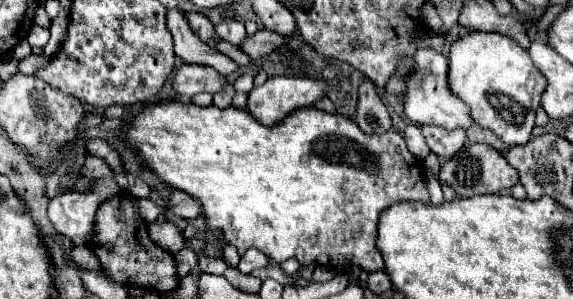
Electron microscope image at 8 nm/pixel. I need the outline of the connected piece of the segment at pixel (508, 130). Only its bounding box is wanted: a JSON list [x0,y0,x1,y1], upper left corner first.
[450,31,546,145]

